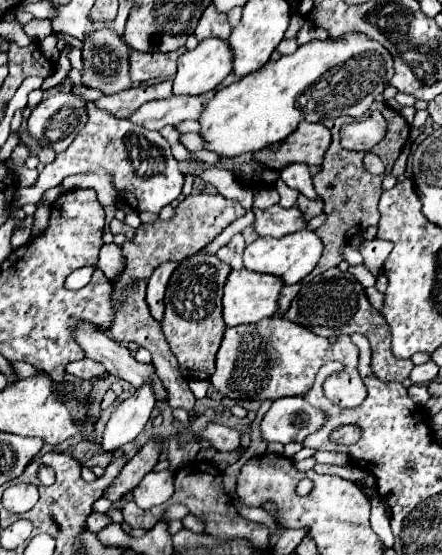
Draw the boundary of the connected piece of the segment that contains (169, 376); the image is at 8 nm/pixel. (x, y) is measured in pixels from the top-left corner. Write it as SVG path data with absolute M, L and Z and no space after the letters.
M198 193L198 195L188 195L176 209L174 217L168 221L154 221L140 225L136 229L134 239L128 239L122 245L124 261L126 267L124 271L112 281L112 303L114 303L114 319L112 319L112 337L120 341L134 341L140 347L146 347L152 353L152 365L156 369L158 379L162 379L162 385L166 387L168 393L168 405L172 409L184 409L184 411L194 411L196 397L190 391L186 379L178 371L178 361L174 359L174 353L170 345L166 343L166 337L162 335L160 323L150 315L150 307L146 303L146 285L152 275L152 271L168 261L176 259L182 261L194 253L198 253L204 245L208 245L218 233L222 233L232 221L242 217L246 209L234 201L226 199L222 195L208 195L208 193Z

